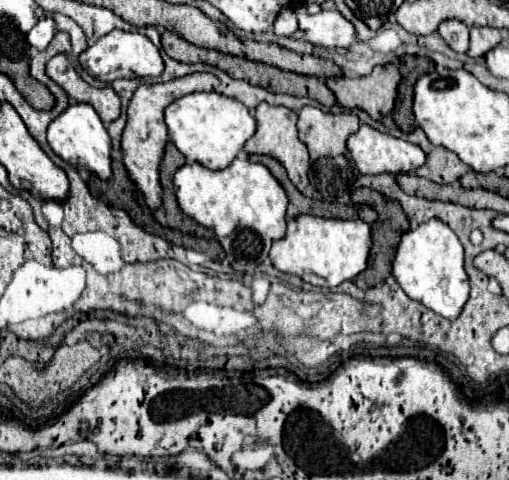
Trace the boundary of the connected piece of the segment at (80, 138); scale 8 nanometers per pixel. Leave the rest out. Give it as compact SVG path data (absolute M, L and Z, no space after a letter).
M70 103L68 109L56 117L52 121L52 125L48 127L48 143L52 147L52 151L62 157L68 165L72 167L82 167L90 173L96 173L96 177L100 179L110 179L112 177L112 141L110 135L106 131L106 127L102 125L98 113L92 109L92 105L86 103Z

